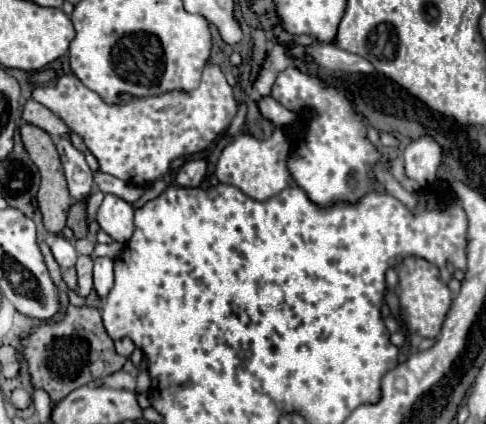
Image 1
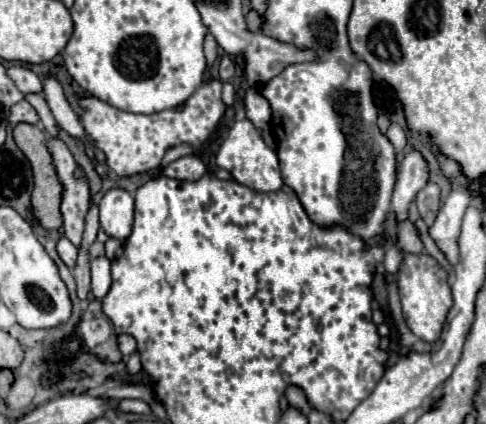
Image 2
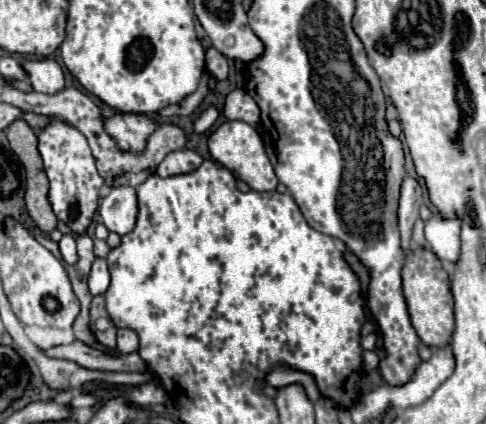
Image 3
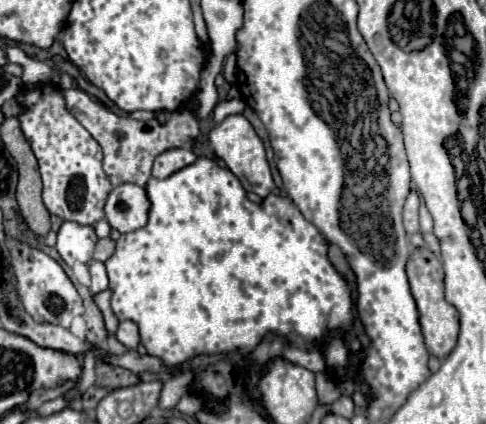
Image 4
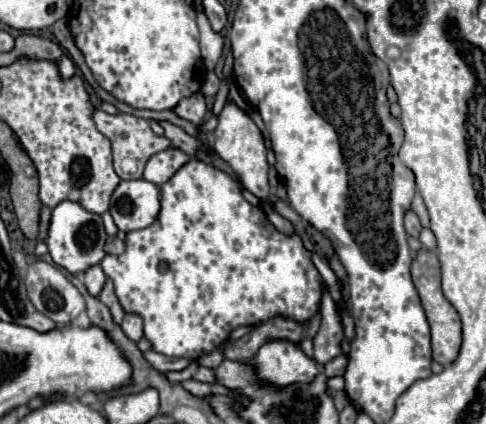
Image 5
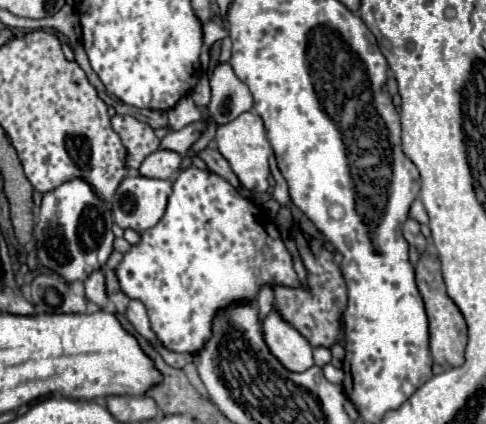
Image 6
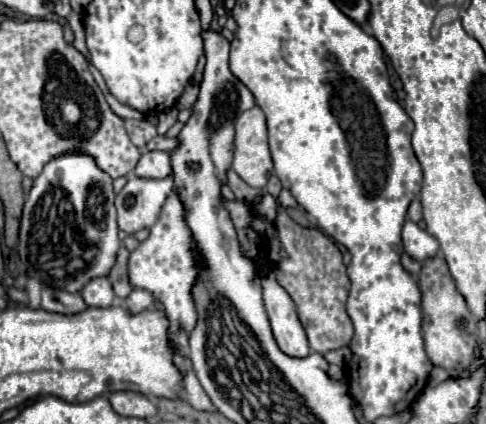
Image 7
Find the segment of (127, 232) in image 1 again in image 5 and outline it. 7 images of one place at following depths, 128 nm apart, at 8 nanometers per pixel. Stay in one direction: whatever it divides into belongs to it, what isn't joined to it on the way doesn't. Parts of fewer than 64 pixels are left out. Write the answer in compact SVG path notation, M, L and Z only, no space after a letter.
M146 180L120 182L112 194L110 214L118 230L132 232L148 228L160 212L160 190Z

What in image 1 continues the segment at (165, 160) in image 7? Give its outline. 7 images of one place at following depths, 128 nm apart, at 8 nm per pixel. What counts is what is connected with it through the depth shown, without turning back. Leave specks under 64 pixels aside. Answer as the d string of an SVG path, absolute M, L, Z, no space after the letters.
M188 160L180 170L178 170L178 176L176 176L176 182L184 188L196 188L200 186L200 182L204 180L206 176L206 160Z

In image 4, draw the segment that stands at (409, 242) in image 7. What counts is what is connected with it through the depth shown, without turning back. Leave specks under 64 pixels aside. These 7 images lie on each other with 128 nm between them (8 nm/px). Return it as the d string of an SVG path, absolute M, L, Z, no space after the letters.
M410 190L406 204L404 204L404 228L408 234L418 232L418 206L420 206L420 196L416 190Z

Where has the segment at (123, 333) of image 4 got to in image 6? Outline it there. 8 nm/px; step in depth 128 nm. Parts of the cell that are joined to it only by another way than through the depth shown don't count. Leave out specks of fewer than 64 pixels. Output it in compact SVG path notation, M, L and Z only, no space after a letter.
M130 300L128 310L126 310L126 318L128 318L128 322L134 326L134 330L136 330L140 336L144 336L146 340L154 340L154 332L150 330L148 314L146 314L146 308L144 308L142 302Z

